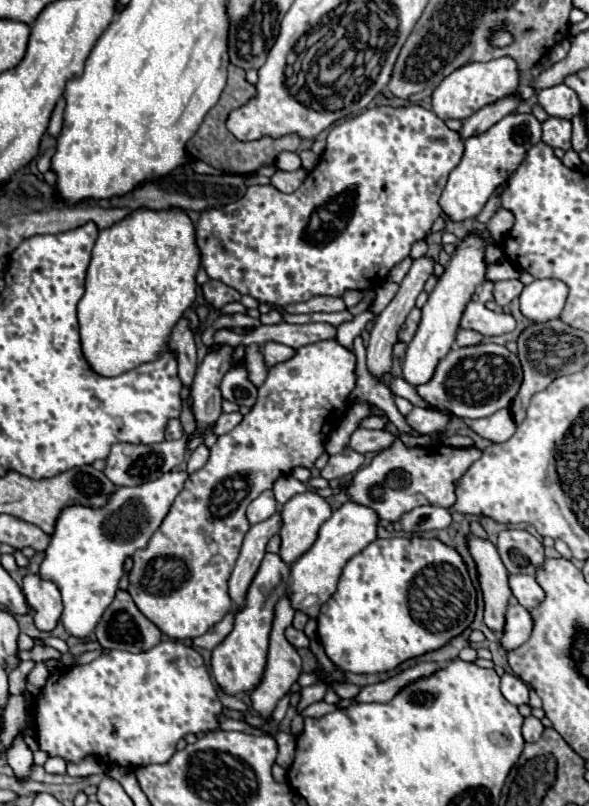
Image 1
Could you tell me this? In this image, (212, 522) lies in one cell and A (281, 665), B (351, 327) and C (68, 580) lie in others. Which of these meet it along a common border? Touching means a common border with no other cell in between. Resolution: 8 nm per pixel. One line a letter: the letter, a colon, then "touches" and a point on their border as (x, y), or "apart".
A: apart
B: touches (342, 344)
C: touches (164, 518)

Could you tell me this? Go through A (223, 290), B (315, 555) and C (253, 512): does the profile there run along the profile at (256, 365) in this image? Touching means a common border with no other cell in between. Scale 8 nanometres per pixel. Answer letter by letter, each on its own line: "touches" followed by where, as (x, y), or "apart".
A: apart
B: apart
C: apart

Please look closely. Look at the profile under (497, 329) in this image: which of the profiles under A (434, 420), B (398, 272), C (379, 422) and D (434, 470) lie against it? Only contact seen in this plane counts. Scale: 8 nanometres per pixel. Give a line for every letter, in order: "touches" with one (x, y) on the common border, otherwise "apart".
A: apart
B: apart
C: apart
D: apart

